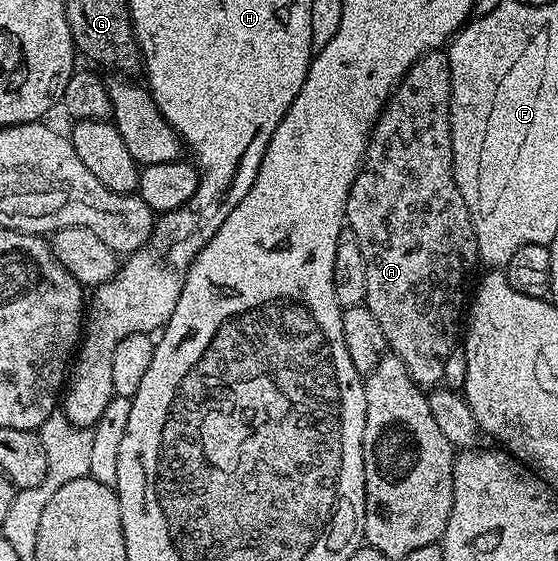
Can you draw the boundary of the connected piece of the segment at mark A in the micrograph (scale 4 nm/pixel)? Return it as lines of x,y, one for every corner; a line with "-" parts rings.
433,51
418,58
400,80
400,84
392,91
390,100
384,104
376,125
372,128
372,135
368,138
368,149
364,153
364,163
360,166
360,173
354,179
348,201
344,205
344,216
347,228
358,239
358,247
362,247
362,259
366,262
366,295
364,304
368,306
370,315
378,319
378,327
382,327
385,346
406,363
406,371
410,371
410,379
421,389
428,391
439,386
446,371
446,358
450,351
458,347
458,338
462,333
462,318
466,313
466,306
470,301
468,284
477,276
476,265
481,264
476,232
472,226
472,217
468,214
466,199
462,199
462,191
458,191
456,180
452,174
452,116
448,105
452,101
452,68
448,66
448,58
443,52

